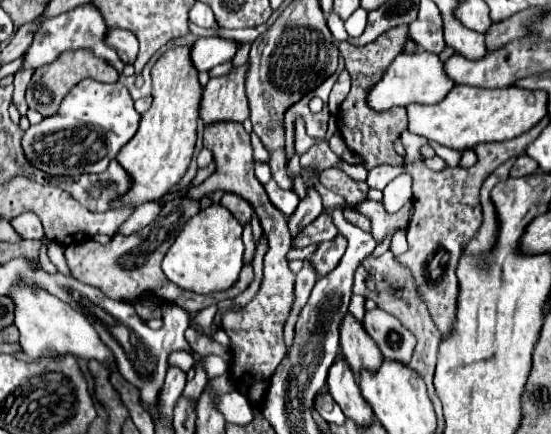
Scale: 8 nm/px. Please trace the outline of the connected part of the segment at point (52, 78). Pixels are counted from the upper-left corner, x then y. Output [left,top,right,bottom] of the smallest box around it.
[27,51,119,117]

